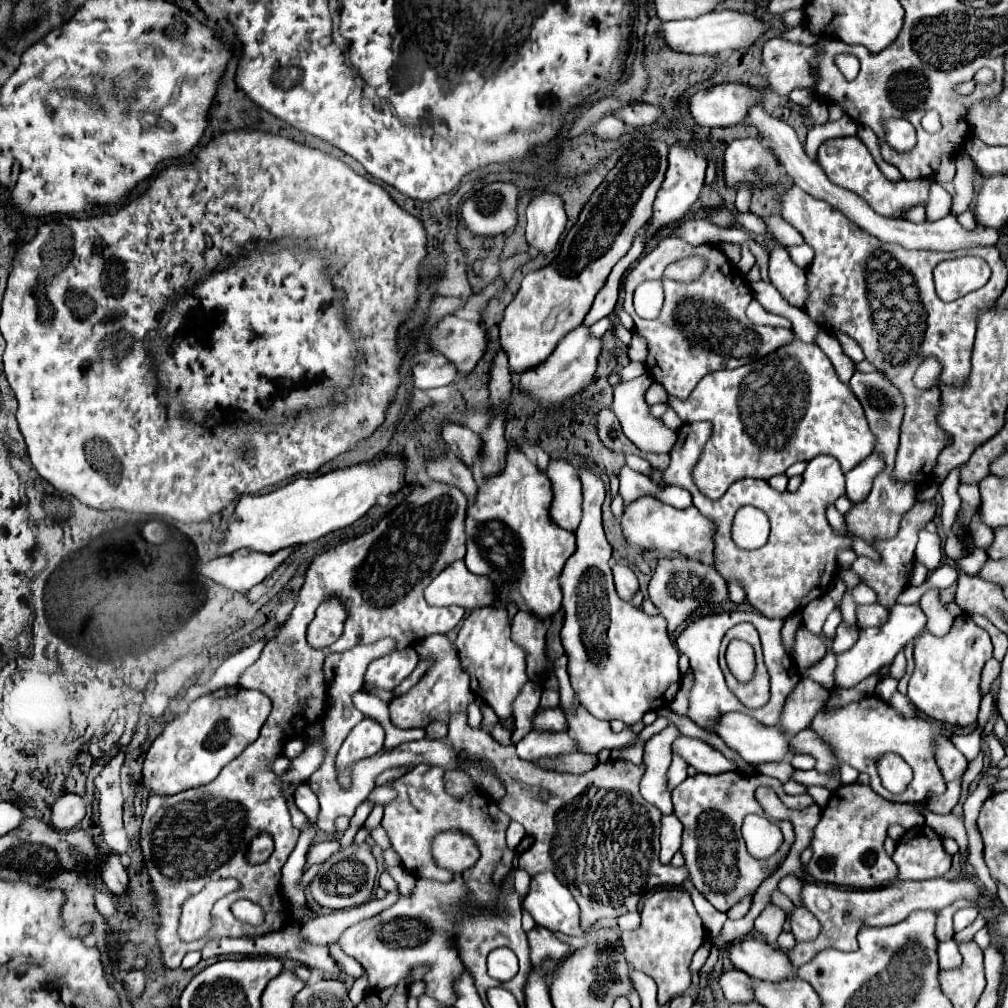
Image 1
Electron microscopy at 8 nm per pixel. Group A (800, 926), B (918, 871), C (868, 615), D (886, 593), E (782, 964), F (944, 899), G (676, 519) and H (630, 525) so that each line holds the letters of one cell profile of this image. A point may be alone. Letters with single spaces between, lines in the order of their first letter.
A
B
C
D
E
F
G H

